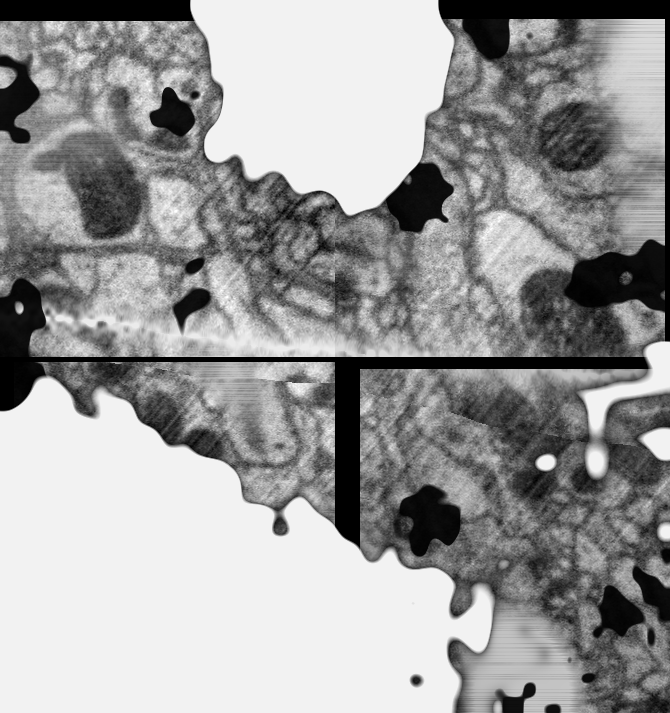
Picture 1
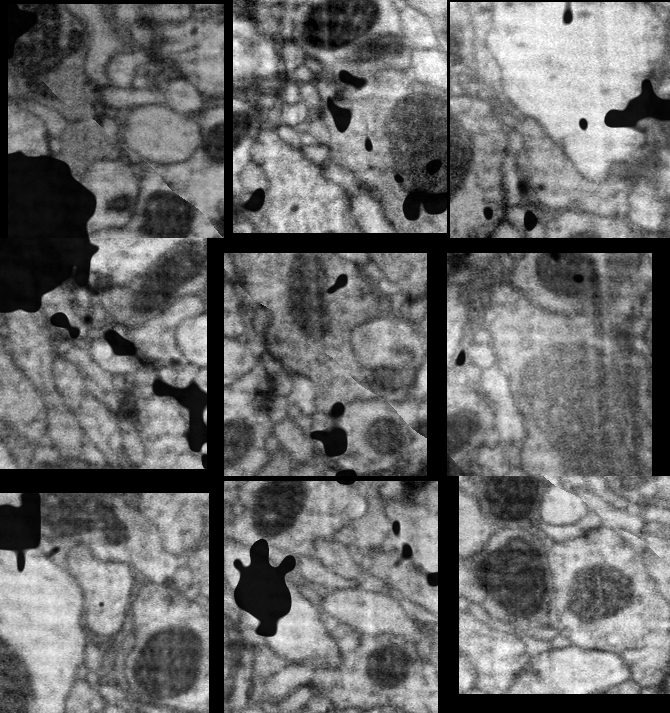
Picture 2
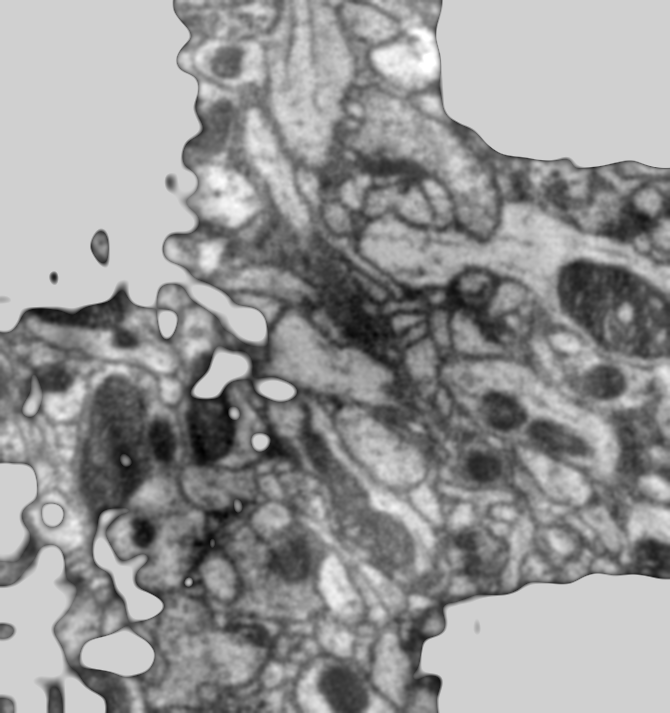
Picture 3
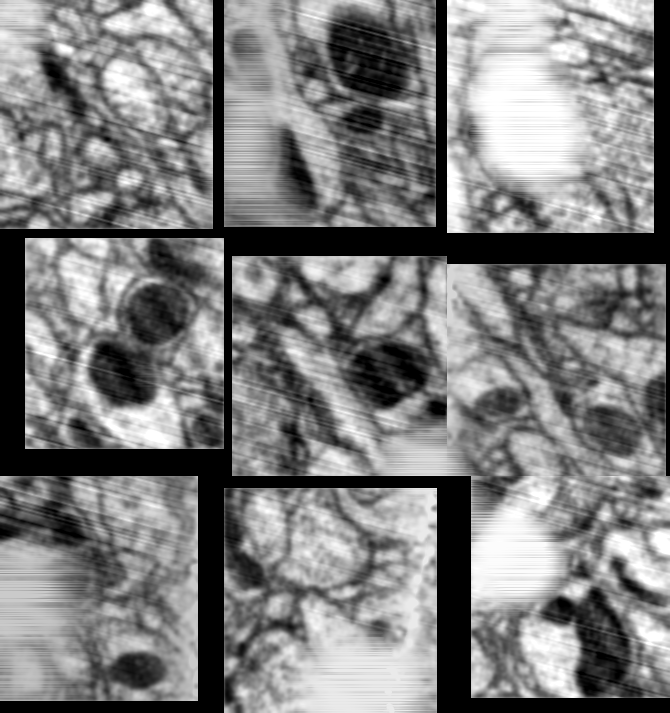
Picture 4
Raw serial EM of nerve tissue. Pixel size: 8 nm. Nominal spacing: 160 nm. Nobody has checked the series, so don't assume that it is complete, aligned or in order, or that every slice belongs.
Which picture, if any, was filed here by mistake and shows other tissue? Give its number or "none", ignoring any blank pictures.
none

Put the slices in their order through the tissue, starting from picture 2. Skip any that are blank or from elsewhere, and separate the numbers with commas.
2, 4, 1, 3

